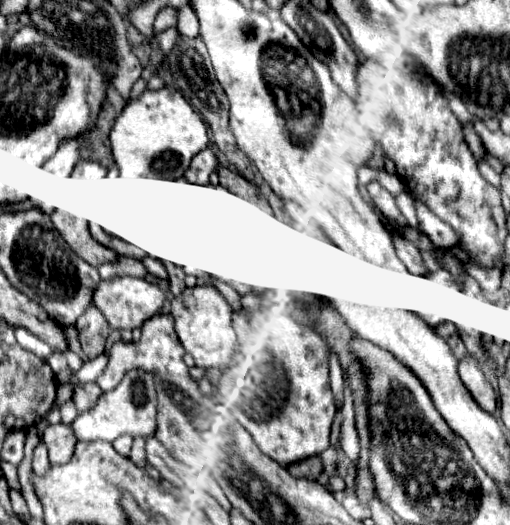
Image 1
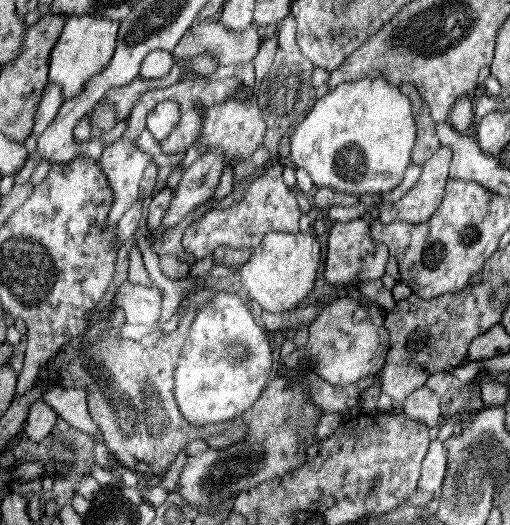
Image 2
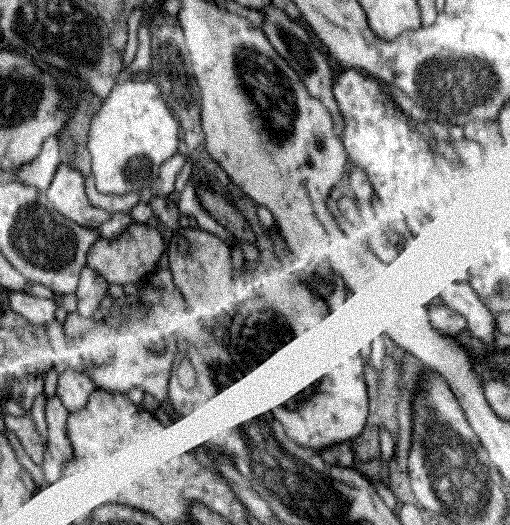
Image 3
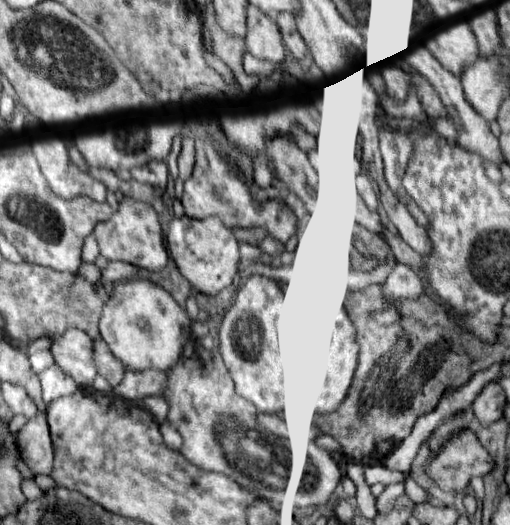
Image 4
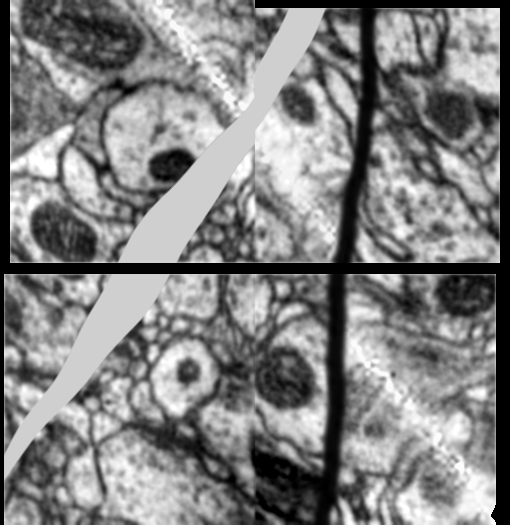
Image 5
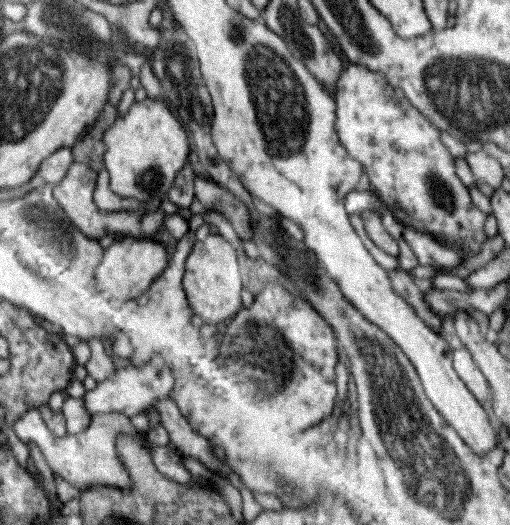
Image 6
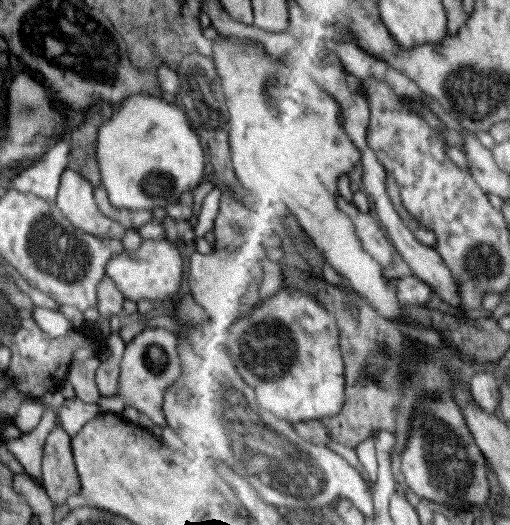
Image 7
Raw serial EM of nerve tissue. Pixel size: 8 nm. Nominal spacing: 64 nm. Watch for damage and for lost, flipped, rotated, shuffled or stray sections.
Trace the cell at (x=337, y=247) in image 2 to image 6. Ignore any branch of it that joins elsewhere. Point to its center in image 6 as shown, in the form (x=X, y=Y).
(x=130, y=265)

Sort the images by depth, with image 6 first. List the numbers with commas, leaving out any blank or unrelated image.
6, 1, 3, 7, 5, 4, 2

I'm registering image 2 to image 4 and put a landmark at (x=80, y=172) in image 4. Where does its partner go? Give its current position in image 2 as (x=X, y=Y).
(x=402, y=200)

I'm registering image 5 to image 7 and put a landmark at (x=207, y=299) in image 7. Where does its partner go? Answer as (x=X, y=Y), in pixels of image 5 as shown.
(x=239, y=314)

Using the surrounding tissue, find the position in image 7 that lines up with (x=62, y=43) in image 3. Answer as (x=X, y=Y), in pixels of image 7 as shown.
(x=74, y=54)

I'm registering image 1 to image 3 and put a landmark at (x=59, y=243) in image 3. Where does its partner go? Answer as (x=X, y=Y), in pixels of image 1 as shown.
(x=65, y=269)

